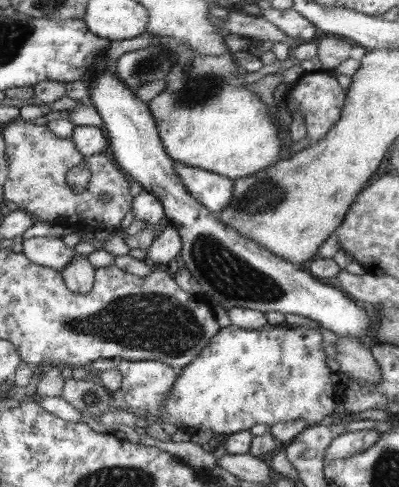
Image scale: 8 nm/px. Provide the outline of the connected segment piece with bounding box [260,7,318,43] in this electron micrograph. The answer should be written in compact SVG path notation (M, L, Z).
M266 8L261 10L262 18L272 22L286 36L298 40L300 43L311 41L316 32L317 27L312 22L309 22L304 15L298 14L296 10L277 10L276 8Z

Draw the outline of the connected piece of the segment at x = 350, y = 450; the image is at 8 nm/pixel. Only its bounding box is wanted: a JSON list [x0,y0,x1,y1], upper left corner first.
[324,430,379,465]

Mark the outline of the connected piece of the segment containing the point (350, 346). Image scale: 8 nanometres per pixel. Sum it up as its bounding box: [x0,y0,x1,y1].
[336,336,382,383]

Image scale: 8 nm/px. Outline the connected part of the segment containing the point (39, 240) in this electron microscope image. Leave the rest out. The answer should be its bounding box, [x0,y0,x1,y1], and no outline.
[22,236,81,271]

